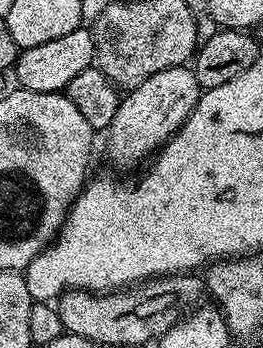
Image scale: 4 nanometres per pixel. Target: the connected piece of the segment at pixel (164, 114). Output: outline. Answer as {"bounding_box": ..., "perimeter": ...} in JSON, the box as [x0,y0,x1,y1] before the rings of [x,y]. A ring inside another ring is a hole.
{"bounding_box":[105,65,200,167],"perimeter":[[[187,65],[161,69],[161,73],[153,73],[149,81],[141,81],[141,85],[130,88],[120,98],[117,113],[113,113],[113,121],[105,132],[108,157],[119,167],[135,167],[142,159],[150,160],[179,132],[181,125],[185,125],[200,94],[195,72]]]}

